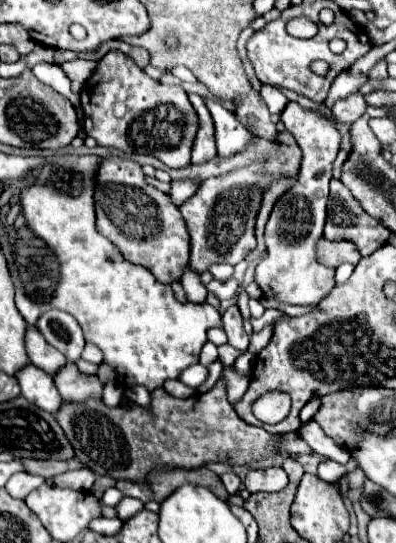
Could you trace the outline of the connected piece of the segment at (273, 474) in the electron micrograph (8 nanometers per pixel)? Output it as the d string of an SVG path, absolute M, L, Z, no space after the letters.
M265 468L265 470L251 470L245 478L245 488L249 492L279 492L287 486L289 478L283 468Z

